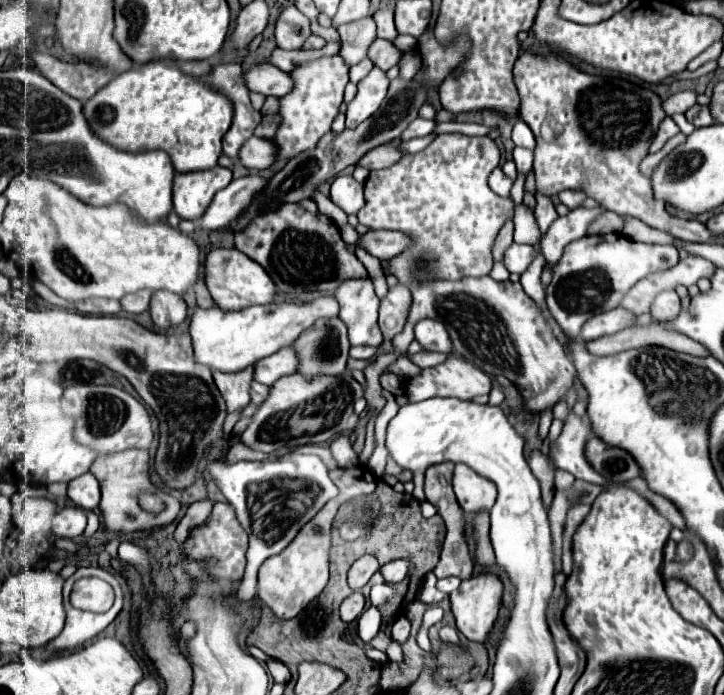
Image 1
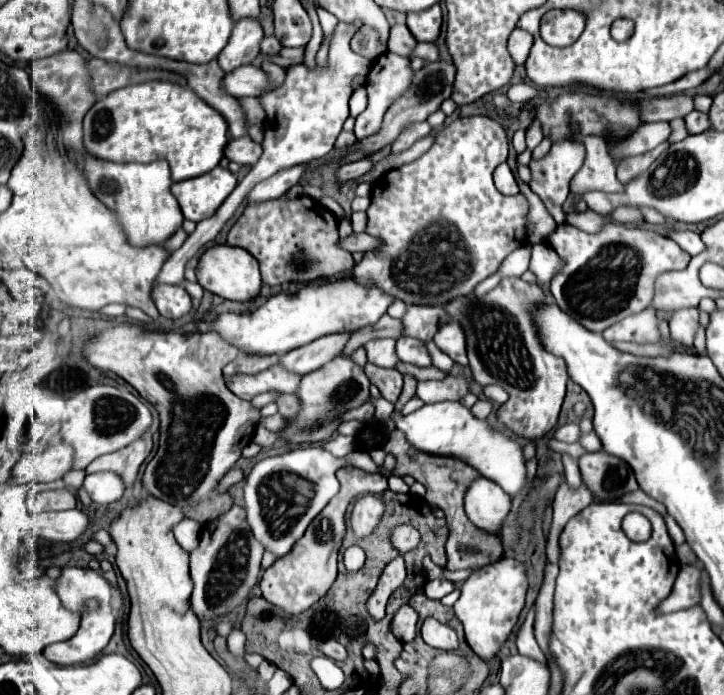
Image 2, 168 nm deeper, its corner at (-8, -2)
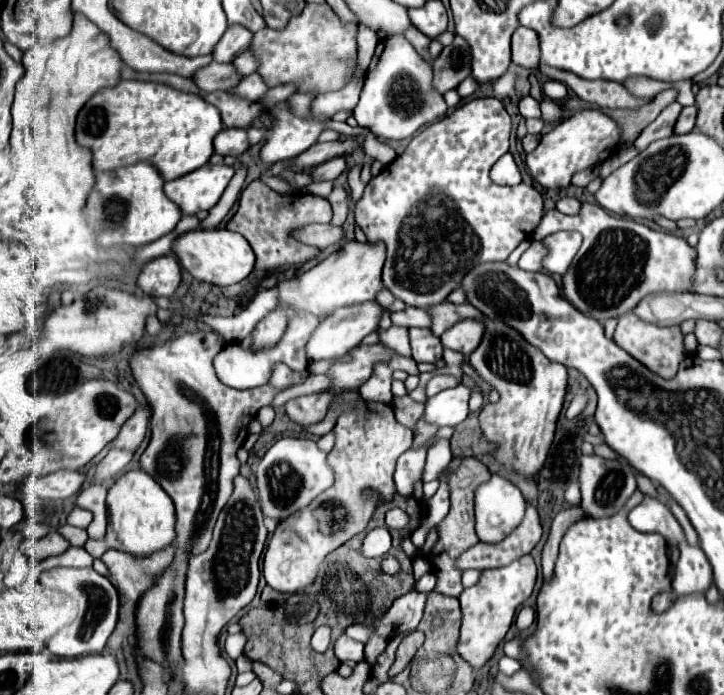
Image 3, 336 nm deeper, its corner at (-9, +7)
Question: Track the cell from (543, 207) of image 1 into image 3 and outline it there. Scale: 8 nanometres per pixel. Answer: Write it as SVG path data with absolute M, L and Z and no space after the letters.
M585 109L563 121L557 129L543 135L537 149L527 155L527 167L531 177L545 189L569 187L571 177L577 171L603 163L619 145L619 125L599 109Z

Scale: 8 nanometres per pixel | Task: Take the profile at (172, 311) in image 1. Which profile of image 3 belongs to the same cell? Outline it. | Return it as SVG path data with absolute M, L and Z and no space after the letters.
M175 255L151 259L141 267L137 287L151 297L171 297L181 283L181 269Z

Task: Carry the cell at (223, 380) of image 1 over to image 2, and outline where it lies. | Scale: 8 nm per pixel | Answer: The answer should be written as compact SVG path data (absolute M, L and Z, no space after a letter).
M238 354L226 368L224 368L224 376L230 378L234 374L258 374L274 364L278 364L280 356L246 356L246 354Z

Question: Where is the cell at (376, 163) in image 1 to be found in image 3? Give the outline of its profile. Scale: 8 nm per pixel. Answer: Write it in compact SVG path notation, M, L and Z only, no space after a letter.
M335 157L335 159L331 159L331 161L327 161L327 163L323 163L323 165L317 165L317 167L313 167L311 169L311 177L313 177L313 181L333 181L333 179L337 179L343 171L345 171L345 159L343 157Z

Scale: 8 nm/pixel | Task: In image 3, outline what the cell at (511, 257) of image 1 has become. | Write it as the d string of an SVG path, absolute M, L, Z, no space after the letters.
M565 231L565 233L553 233L543 239L545 245L549 247L547 257L543 259L543 269L549 273L565 273L567 265L571 265L575 253L579 251L581 237L575 231Z

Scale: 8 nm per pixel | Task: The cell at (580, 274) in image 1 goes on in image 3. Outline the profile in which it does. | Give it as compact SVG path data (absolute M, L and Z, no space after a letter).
M583 203L577 215L563 215L557 209L547 211L537 227L537 233L533 233L533 239L545 239L547 235L557 231L579 231L583 235L583 245L575 255L569 271L563 275L563 293L569 299L569 303L573 303L581 313L601 323L609 317L621 317L629 313L645 295L659 291L669 291L669 293L691 291L697 251L689 247L689 243L683 237L649 229L647 225L629 217L609 215L597 203Z

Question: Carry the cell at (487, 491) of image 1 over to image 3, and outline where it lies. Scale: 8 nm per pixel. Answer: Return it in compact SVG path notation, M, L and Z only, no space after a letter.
M493 475L487 483L483 483L477 493L475 493L475 517L477 517L477 537L481 543L501 543L507 535L511 535L511 531L515 527L519 527L519 523L523 521L525 515L525 499L521 495L521 491L507 479Z

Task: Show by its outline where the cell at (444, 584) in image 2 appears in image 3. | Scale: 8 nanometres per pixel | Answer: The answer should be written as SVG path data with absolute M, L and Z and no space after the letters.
M425 573L421 579L417 579L415 581L415 585L413 585L413 589L411 591L417 591L417 593L427 593L427 591L431 591L435 587L435 575L433 573Z

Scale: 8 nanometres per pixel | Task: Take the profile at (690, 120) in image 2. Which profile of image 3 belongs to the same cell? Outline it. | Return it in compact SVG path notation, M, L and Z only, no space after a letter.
M693 105L693 107L683 107L681 113L679 113L679 117L677 117L677 121L675 121L673 133L675 133L675 135L683 135L683 133L693 131L693 127L695 127L695 117L697 117L697 107L695 107L695 105Z

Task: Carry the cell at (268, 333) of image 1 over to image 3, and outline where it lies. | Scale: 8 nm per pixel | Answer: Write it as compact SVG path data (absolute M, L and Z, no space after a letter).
M347 241L341 251L331 253L327 259L317 263L313 269L301 273L295 281L279 283L279 301L291 309L309 311L317 317L331 315L335 309L365 301L375 301L377 291L383 289L381 269L385 263L383 243L359 243Z

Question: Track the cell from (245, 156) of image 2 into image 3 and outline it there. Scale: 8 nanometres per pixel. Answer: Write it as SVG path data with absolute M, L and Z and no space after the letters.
M221 129L221 133L217 133L213 145L215 145L215 153L237 157L249 147L247 131L245 129Z

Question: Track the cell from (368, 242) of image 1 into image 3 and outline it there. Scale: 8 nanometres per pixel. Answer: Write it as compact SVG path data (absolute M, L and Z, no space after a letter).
M305 225L303 229L299 229L299 233L295 233L295 237L299 237L299 241L303 241L305 245L325 249L329 245L335 245L343 237L343 229L335 225Z

